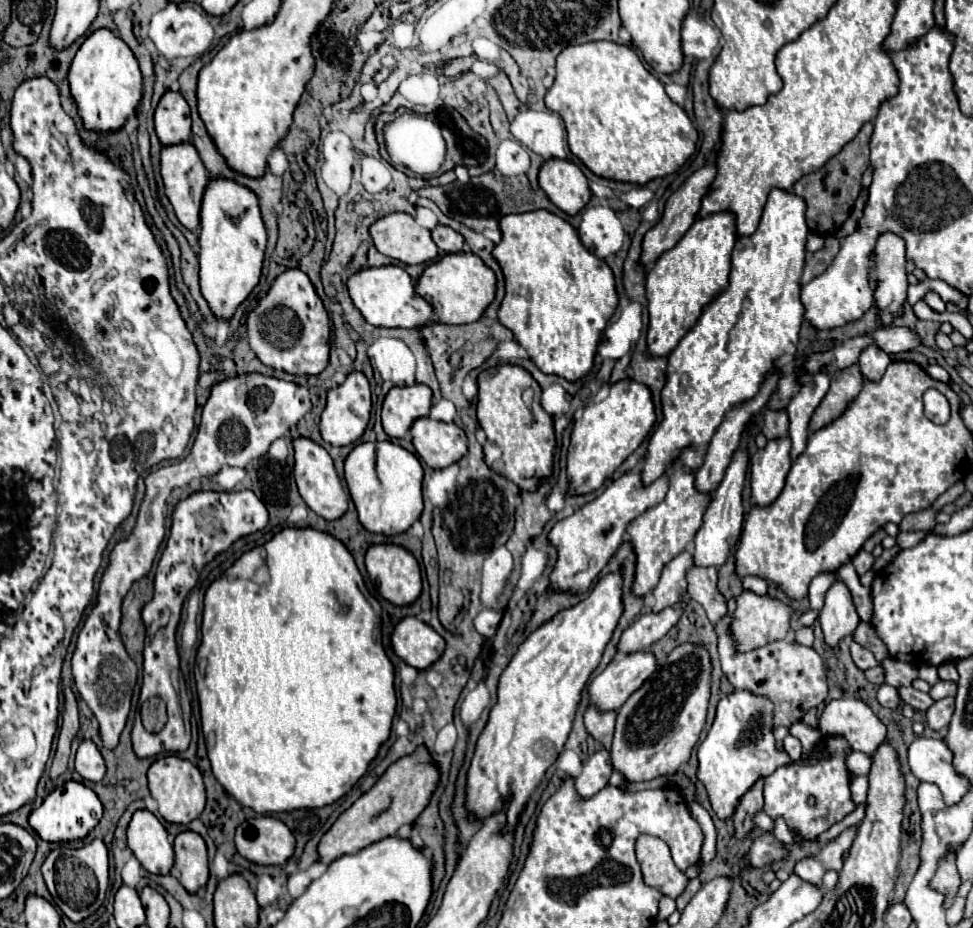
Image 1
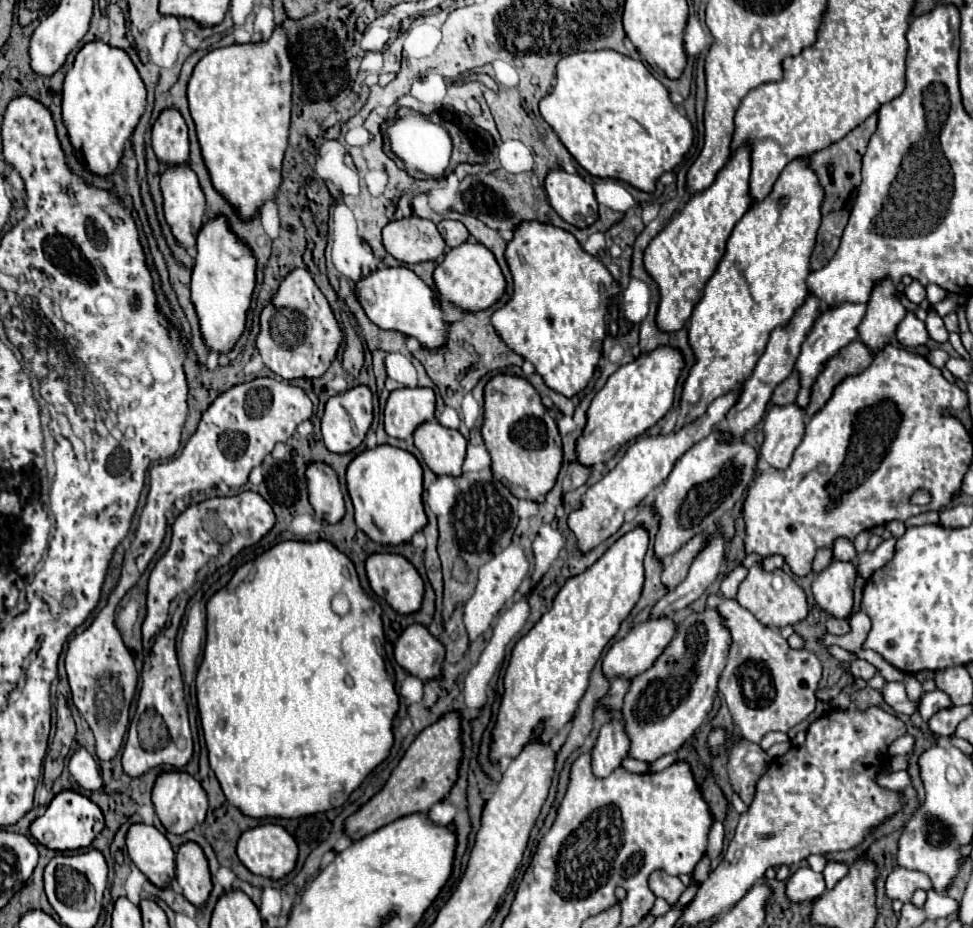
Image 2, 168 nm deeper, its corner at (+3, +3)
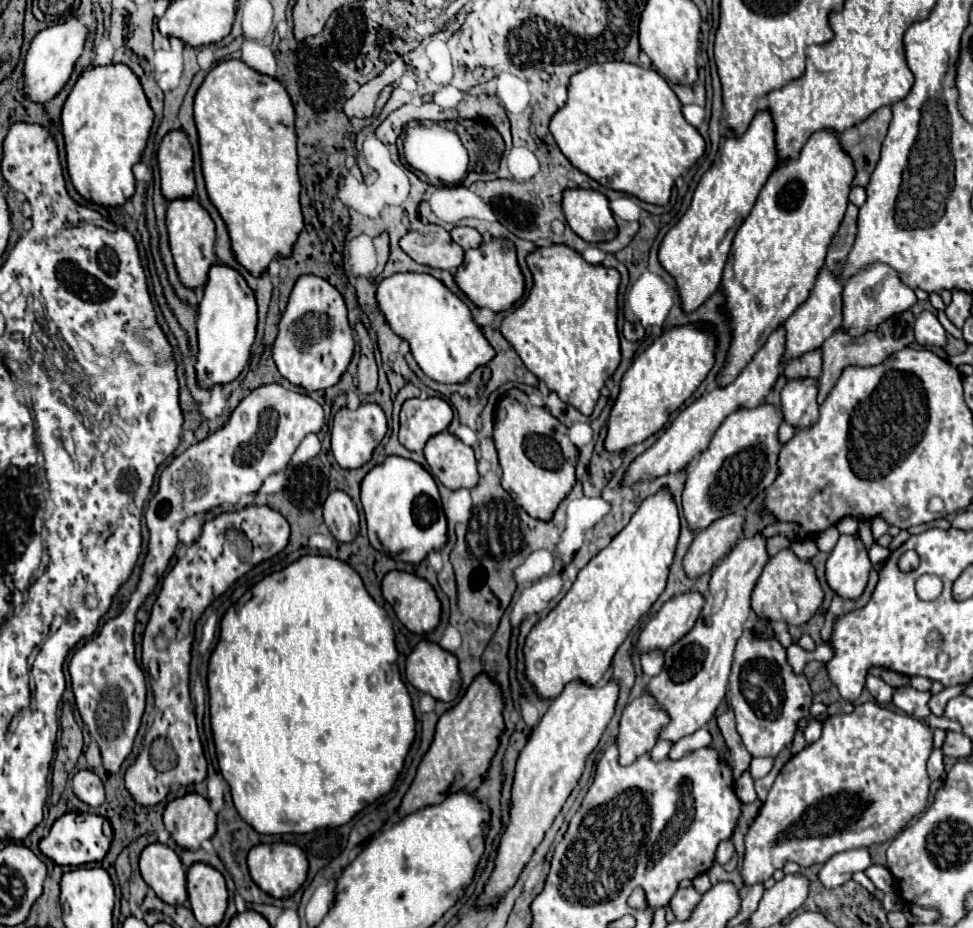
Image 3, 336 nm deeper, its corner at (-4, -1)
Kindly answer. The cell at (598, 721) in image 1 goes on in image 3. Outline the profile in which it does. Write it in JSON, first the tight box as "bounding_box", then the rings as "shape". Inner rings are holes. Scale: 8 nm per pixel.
{"bounding_box":[640,652,664,676],"shape":[[[650,652],[650,654],[644,654],[640,658],[640,664],[642,664],[642,672],[644,676],[656,676],[660,670],[662,670],[662,664],[664,664],[664,652]]]}

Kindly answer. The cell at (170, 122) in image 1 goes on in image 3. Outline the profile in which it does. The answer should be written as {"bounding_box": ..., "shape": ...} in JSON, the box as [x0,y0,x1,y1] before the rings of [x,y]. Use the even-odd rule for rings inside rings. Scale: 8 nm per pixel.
{"bounding_box":[158,130,194,198],"shape":[[[170,130],[158,148],[158,166],[162,178],[162,194],[172,198],[186,198],[194,194],[194,154],[184,130]]]}

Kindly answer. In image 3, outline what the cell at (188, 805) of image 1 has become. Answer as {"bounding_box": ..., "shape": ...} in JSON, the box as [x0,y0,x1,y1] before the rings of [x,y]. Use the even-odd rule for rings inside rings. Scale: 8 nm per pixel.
{"bounding_box":[164,792,216,850],"shape":[[[188,792],[166,804],[164,826],[178,846],[196,850],[216,832],[216,812],[204,796]]]}

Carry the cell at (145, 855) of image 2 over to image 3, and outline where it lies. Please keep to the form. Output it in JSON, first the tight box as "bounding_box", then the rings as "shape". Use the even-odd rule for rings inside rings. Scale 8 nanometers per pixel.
{"bounding_box":[140,842,188,906],"shape":[[[160,842],[148,844],[140,854],[140,872],[144,882],[164,902],[178,906],[188,900],[186,868],[170,846]]]}

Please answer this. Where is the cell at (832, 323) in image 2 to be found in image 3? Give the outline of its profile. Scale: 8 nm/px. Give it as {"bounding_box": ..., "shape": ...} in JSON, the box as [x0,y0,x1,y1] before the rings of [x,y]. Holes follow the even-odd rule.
{"bounding_box":[842,264,916,336],"shape":[[[870,264],[844,284],[842,292],[842,328],[850,336],[862,336],[870,330],[876,330],[890,316],[906,312],[916,304],[914,290],[904,286],[898,274],[886,264]]]}

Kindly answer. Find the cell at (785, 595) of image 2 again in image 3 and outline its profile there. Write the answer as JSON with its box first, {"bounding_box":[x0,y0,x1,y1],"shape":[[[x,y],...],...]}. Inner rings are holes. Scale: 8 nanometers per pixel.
{"bounding_box":[752,550,824,626],"shape":[[[780,550],[768,560],[752,590],[752,610],[756,616],[770,622],[784,620],[788,626],[804,626],[820,608],[822,596],[824,592],[816,580],[814,567],[794,556],[792,550]]]}

